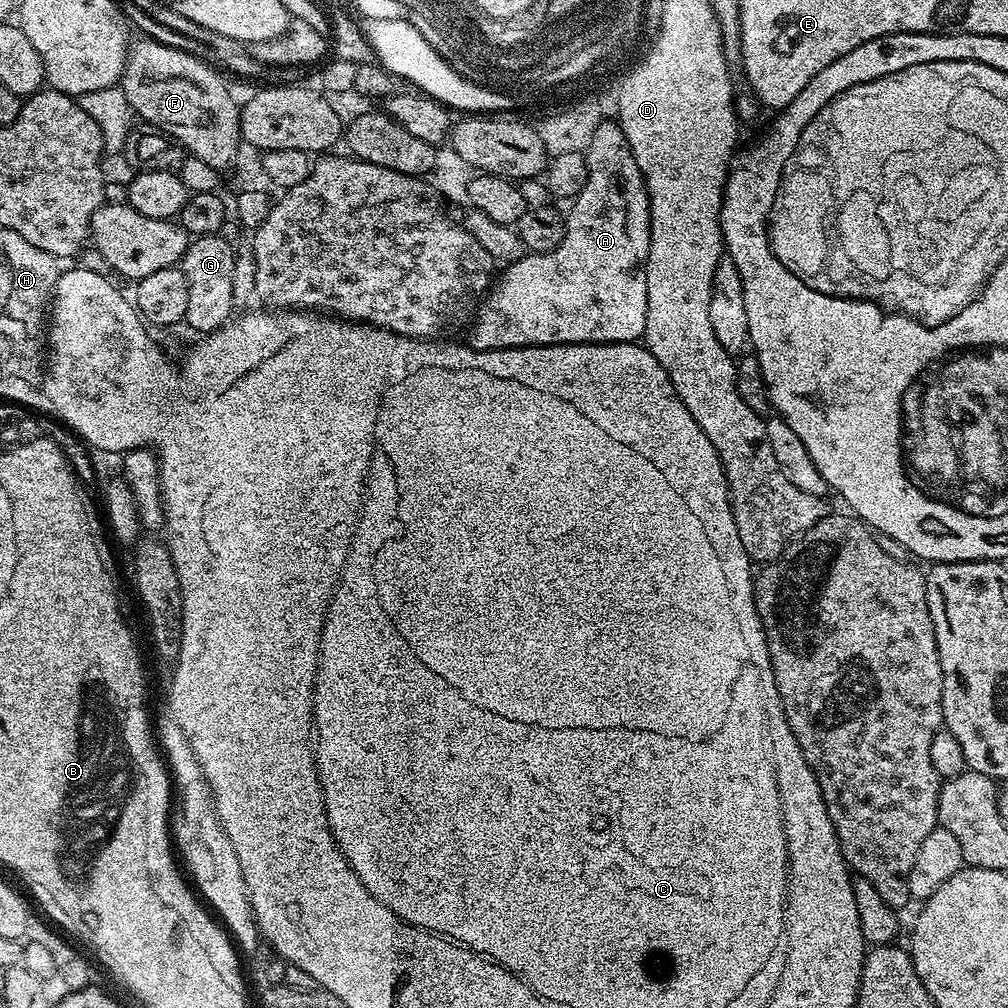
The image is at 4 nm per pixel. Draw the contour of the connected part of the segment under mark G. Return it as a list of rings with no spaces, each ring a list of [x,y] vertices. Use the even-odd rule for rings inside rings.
[[[223,235],[197,236],[189,239],[188,248],[180,259],[178,267],[186,274],[186,286],[190,289],[190,299],[186,305],[183,323],[189,324],[196,334],[217,332],[233,319],[233,275],[235,250],[231,243],[223,240]]]

